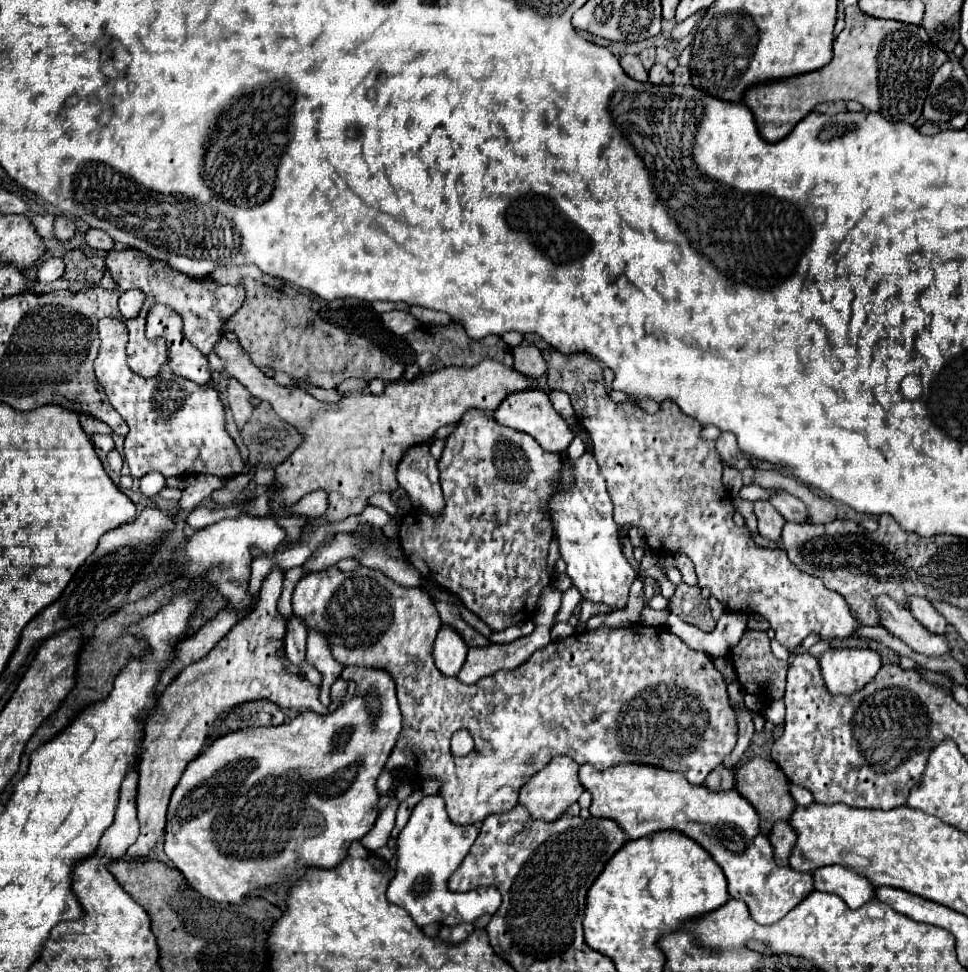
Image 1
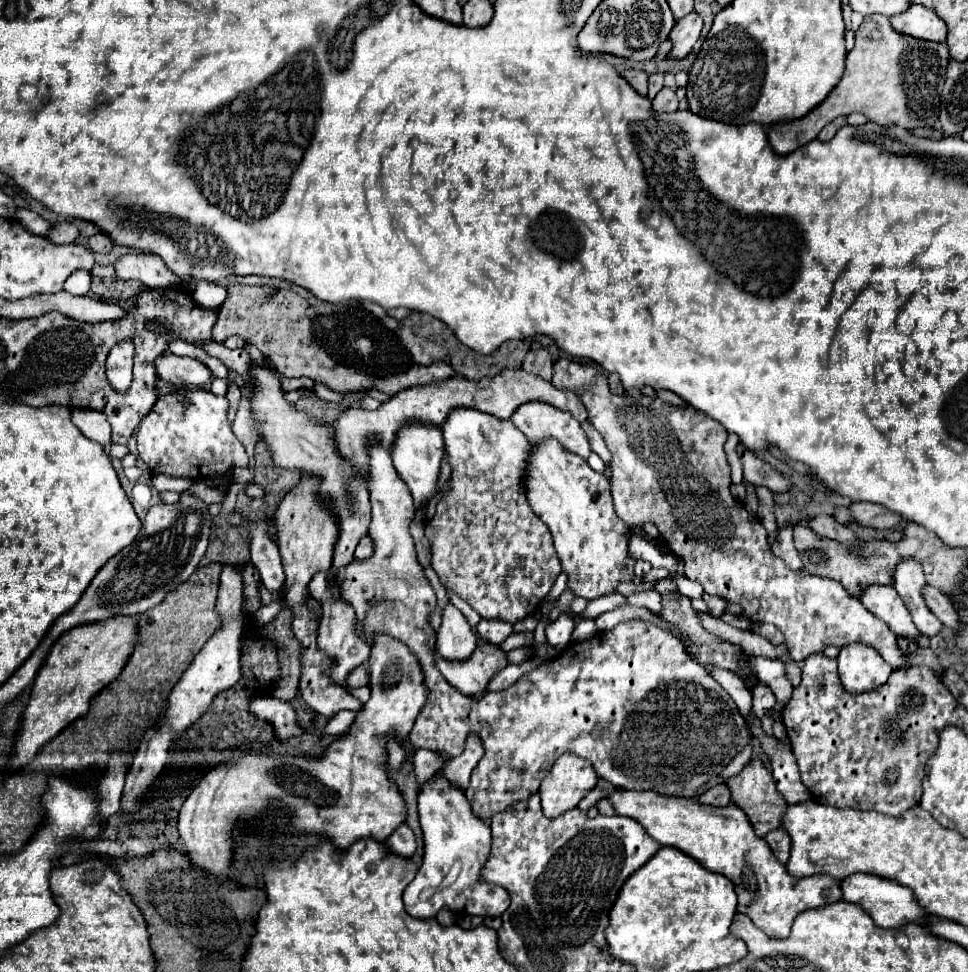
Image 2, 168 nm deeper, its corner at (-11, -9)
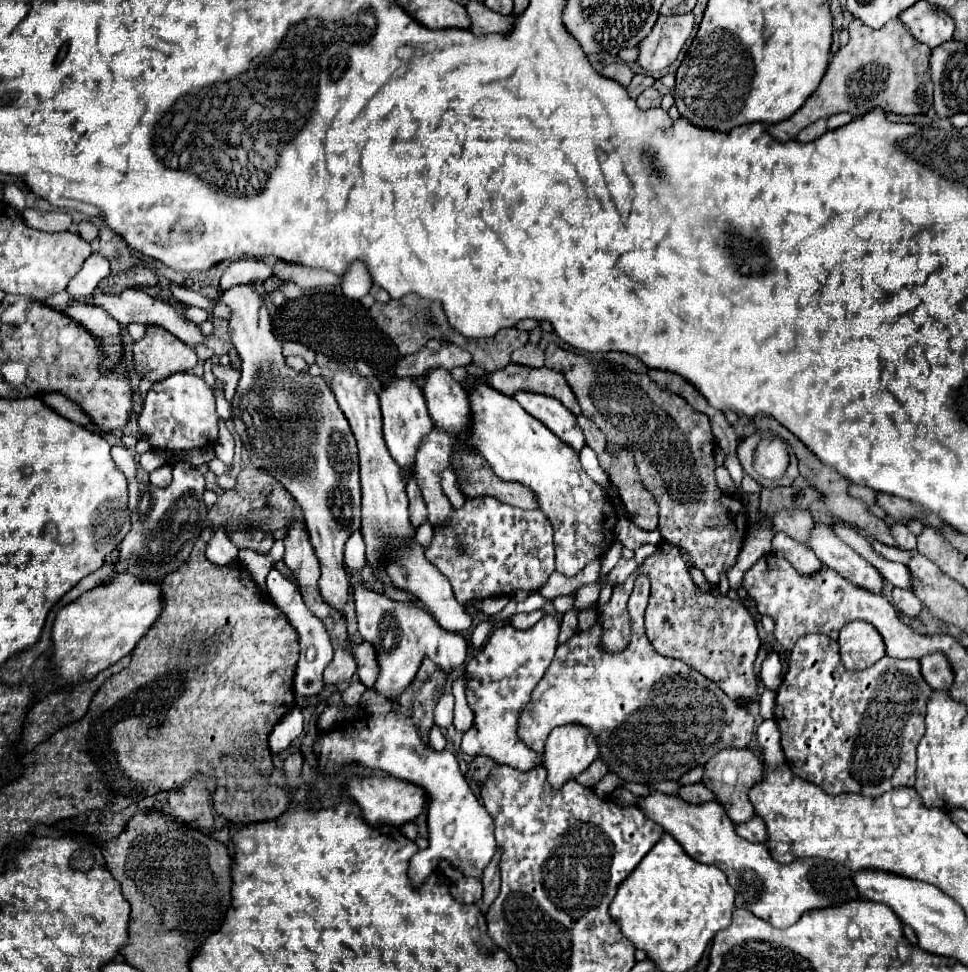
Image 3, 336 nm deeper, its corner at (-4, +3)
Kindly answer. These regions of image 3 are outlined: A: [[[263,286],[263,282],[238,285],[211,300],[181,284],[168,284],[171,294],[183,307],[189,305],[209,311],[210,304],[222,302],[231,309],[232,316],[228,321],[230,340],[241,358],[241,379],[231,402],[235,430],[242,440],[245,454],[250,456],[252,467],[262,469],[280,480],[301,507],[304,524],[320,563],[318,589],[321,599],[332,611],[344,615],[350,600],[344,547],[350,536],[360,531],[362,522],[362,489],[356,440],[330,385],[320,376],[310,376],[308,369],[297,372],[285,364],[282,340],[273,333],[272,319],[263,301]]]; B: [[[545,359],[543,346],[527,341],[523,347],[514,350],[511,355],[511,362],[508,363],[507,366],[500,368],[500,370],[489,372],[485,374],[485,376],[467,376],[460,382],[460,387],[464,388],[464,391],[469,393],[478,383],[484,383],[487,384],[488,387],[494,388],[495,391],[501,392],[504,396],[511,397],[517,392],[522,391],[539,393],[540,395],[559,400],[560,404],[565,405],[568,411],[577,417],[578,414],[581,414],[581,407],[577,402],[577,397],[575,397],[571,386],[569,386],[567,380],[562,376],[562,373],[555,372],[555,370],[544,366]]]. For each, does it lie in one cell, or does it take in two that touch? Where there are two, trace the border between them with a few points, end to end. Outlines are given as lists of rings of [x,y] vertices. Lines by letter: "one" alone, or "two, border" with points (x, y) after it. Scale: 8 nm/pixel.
A: one
B: two, border (511, 362), (532, 367), (543, 366)

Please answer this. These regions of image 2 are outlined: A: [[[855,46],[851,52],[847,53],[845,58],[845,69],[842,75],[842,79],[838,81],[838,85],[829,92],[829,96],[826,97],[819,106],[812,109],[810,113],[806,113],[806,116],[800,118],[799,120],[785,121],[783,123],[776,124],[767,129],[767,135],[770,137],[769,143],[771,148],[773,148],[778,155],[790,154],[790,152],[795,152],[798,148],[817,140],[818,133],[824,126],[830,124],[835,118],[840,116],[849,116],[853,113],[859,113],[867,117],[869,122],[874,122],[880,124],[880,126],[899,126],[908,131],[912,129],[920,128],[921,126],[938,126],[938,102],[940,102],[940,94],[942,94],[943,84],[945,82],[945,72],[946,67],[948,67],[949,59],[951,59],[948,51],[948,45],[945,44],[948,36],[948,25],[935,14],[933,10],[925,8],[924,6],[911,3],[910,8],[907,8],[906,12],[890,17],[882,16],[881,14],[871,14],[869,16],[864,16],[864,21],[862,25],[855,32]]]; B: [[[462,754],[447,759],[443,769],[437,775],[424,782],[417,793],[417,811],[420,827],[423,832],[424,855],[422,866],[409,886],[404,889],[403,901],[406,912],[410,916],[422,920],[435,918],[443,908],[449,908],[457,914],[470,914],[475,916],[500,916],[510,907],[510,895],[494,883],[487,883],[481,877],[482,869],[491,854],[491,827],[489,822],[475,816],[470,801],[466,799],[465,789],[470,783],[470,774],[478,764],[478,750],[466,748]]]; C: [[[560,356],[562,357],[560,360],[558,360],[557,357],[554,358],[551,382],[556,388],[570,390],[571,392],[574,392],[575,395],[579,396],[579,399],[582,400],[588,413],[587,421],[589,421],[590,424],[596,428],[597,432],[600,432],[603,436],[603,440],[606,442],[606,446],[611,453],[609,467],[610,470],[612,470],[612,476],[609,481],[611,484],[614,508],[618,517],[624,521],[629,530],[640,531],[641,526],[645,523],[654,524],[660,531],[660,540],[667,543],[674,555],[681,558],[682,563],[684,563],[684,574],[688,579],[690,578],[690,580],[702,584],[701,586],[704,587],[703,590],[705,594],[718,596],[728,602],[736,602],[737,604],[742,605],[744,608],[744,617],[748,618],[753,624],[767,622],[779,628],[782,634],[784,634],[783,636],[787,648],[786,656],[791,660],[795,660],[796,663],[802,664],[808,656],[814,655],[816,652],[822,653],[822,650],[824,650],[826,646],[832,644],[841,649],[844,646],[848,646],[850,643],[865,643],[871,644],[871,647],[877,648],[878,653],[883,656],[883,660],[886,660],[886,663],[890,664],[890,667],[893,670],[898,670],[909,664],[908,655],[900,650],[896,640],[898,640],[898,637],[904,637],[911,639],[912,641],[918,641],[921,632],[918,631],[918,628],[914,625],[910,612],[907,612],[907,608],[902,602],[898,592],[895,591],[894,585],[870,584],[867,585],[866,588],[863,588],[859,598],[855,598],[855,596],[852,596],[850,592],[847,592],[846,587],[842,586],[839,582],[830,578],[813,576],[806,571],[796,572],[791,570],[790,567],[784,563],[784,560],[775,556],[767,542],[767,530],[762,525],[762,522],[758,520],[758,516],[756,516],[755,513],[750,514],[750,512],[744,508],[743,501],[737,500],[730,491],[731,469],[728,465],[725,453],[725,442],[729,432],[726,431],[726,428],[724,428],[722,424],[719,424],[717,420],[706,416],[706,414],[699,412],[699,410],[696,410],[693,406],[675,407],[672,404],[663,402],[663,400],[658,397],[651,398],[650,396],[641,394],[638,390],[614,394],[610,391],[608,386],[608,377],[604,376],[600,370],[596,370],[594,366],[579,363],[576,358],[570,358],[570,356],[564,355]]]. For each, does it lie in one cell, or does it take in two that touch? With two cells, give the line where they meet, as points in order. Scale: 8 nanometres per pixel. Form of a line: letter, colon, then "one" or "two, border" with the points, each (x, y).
A: two, border (890, 19), (890, 24), (900, 33), (944, 43)
B: two, border (438, 774), (444, 775), (456, 786), (464, 789)
C: two, border (859, 598), (859, 602), (864, 607), (881, 619), (899, 636)

